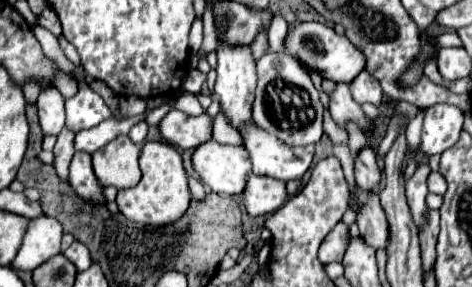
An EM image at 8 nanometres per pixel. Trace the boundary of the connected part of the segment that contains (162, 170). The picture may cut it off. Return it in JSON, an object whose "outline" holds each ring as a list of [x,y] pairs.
{"outline":[[[159,141],[145,143],[141,157],[139,157],[139,165],[143,171],[139,185],[117,193],[119,211],[127,219],[141,223],[141,225],[165,227],[169,223],[179,221],[187,213],[189,201],[191,201],[189,187],[187,187],[187,173],[183,169],[183,161],[181,161],[179,151],[175,147],[171,147],[167,143],[159,143]]]}

